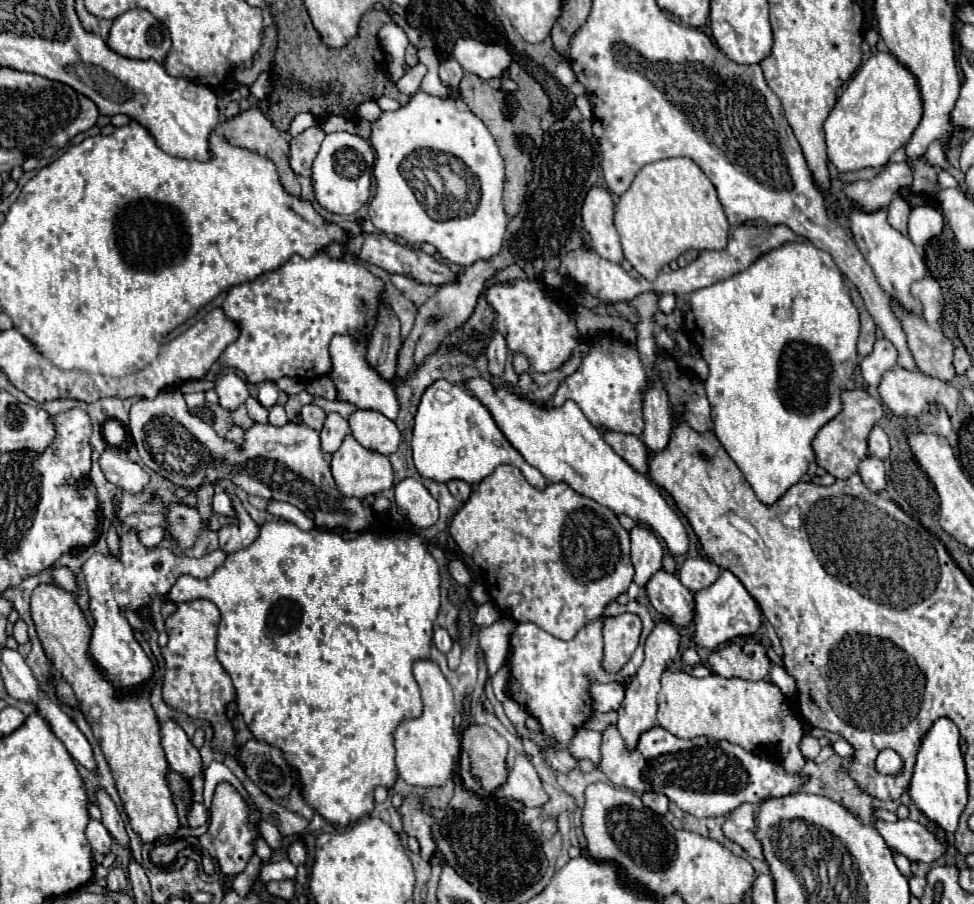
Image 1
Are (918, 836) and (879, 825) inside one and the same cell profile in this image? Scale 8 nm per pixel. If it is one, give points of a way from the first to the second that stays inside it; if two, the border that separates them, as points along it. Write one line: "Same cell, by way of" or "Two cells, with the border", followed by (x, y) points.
Same cell, by way of (913, 841)

